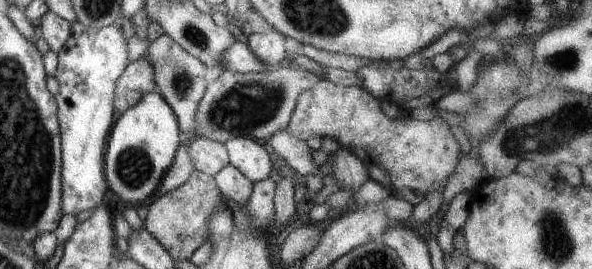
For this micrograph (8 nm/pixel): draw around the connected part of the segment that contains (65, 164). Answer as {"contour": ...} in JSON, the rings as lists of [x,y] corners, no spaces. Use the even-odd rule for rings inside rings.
{"contour":[[[76,20],[70,24],[68,39],[60,48],[55,72],[59,89],[54,97],[61,131],[61,204],[64,214],[77,216],[84,210],[94,210],[109,189],[104,171],[105,145],[116,120],[116,80],[130,63],[127,42],[118,24],[95,29]]]}

